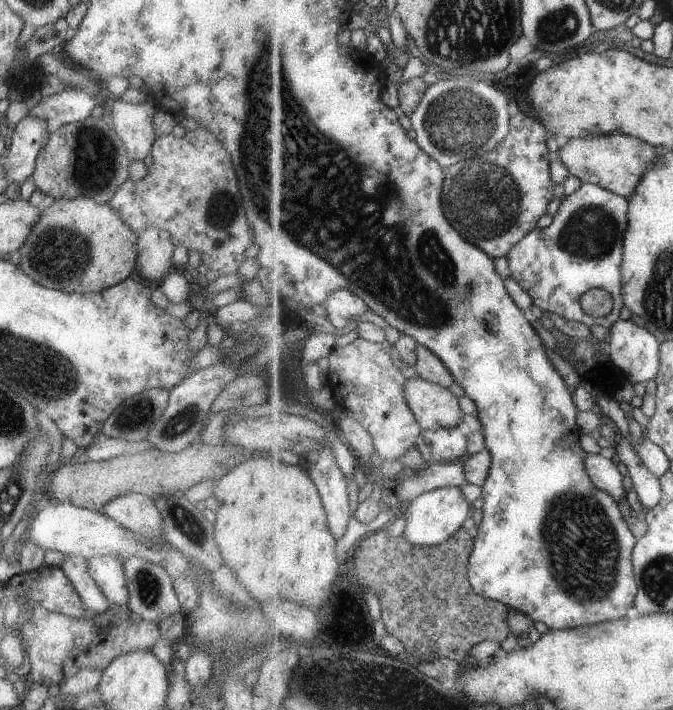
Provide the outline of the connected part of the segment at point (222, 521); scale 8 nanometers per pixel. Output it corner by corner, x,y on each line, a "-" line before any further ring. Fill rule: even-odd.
256,456
238,464
212,488
220,503
215,512
217,519
214,528
220,556
260,606
278,598
280,602
288,598
286,602
294,600
312,608
322,608
328,596
332,596
340,570
339,538
332,532
323,496
311,473
289,456

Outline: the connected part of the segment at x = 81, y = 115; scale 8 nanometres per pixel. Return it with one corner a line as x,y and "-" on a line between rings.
66,89
58,94
44,96
28,114
60,124
83,121
92,114
99,99
82,89

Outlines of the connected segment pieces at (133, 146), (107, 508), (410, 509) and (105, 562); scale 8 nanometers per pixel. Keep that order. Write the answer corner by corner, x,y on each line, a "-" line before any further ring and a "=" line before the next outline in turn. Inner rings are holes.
120,98
107,99
110,121
122,139
130,163
144,160
151,153
154,141
154,116
160,107
154,100
134,104
=
133,491
112,498
102,506
102,512
112,517
132,534
148,540
162,540
162,515
147,492
=
450,486
422,494
414,502
405,505
405,510
408,512
408,526
404,534
406,538
418,546
440,546
464,526
464,522
472,516
474,508
462,486
=
113,556
89,558
88,572
111,604
129,604
128,580
121,559

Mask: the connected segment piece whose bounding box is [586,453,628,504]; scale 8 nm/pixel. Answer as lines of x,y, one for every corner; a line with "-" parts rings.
590,453
586,456
586,466
591,479
595,481
598,488
610,492
614,498
618,499
621,504
623,499
627,500
628,492
626,492
626,477
620,468
618,468
618,460
610,460
604,455
593,455

